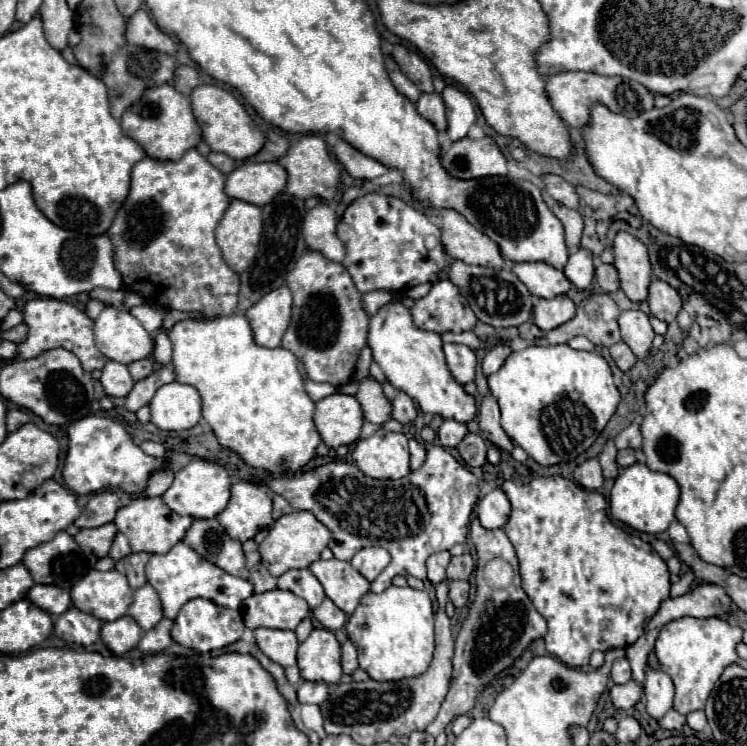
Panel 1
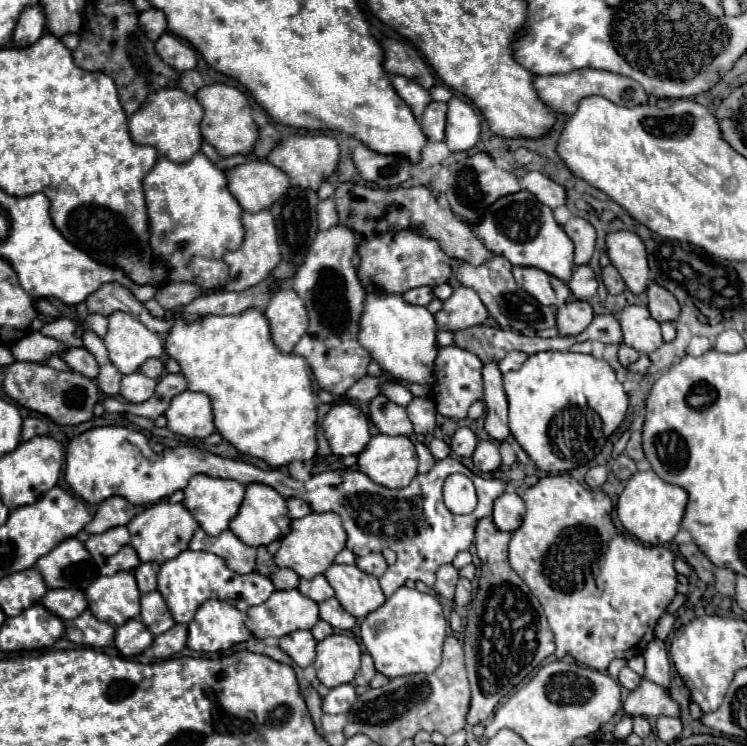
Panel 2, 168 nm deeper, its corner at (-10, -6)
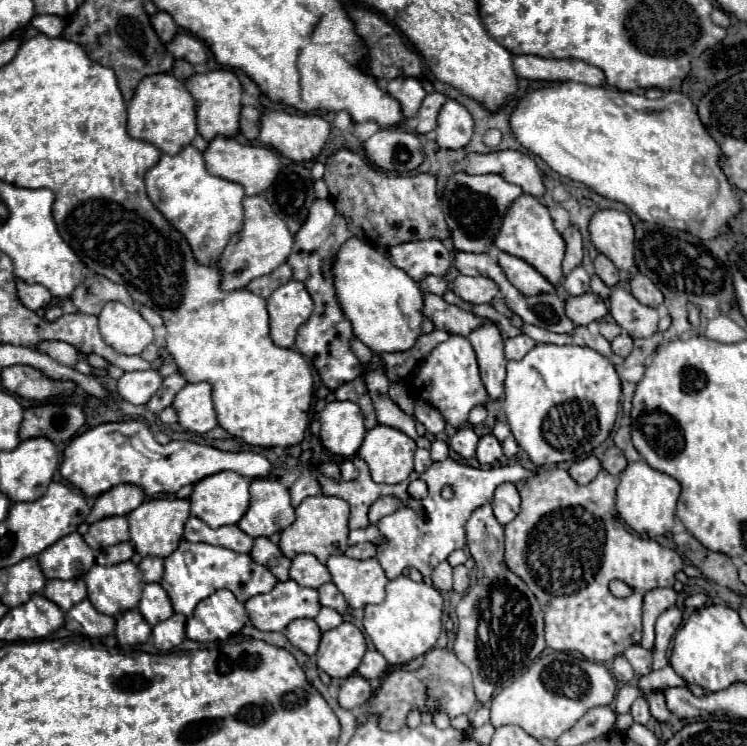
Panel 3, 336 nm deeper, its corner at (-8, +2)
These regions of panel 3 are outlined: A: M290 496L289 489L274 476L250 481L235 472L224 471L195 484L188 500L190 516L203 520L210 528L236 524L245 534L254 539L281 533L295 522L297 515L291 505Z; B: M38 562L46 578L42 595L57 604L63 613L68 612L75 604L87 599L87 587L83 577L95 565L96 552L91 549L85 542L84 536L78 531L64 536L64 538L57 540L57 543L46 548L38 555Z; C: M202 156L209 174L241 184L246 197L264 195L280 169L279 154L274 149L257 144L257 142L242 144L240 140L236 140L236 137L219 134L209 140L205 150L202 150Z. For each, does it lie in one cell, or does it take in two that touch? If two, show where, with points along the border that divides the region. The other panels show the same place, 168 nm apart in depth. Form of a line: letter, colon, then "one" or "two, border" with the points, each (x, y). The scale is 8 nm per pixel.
A: two, border (250, 481), (248, 485), (248, 507), (238, 520), (238, 524)
B: two, border (82, 578), (64, 579), (46, 579)
C: one

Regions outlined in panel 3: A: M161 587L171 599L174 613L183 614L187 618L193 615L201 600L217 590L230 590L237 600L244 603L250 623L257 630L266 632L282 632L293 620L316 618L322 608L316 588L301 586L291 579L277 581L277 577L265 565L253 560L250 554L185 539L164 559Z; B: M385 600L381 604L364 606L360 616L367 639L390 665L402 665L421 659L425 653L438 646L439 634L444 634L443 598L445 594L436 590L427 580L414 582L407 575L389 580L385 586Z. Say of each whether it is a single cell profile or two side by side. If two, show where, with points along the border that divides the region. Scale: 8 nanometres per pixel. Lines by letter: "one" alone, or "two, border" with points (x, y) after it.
A: two, border (278, 581), (268, 592), (253, 595), (243, 602)
B: one

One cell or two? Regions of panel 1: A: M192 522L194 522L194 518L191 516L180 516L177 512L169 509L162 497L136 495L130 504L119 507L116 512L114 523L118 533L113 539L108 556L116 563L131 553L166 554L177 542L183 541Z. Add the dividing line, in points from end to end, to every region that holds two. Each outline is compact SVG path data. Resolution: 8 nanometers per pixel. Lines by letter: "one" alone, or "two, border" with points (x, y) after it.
A: two, border (118, 532), (120, 531), (128, 539), (132, 552)

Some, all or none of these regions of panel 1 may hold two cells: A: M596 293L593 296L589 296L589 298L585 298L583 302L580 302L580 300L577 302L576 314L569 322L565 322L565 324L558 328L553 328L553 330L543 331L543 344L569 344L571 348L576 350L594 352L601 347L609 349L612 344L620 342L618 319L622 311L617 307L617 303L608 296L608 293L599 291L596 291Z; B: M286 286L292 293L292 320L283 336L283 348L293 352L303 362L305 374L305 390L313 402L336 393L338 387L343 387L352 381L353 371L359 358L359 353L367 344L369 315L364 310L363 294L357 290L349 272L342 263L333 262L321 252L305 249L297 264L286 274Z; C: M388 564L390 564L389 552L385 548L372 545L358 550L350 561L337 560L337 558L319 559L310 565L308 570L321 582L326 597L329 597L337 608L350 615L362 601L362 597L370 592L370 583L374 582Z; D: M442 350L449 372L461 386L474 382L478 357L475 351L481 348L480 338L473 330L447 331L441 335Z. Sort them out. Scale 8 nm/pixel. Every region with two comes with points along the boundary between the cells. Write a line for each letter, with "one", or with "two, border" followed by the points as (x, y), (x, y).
A: two, border (565, 343), (574, 335), (581, 334), (597, 348)
B: two, border (305, 378), (324, 381), (337, 387)
C: two, border (350, 561), (359, 571), (370, 582)
D: two, border (444, 343), (464, 343), (474, 351)

